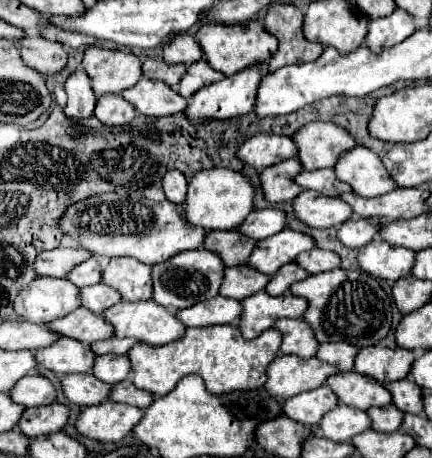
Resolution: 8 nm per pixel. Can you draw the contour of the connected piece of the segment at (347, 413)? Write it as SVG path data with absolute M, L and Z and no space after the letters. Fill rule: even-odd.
M339 404L319 424L319 430L325 438L333 442L349 442L353 436L371 428L371 418L367 412ZM329 434L329 436L327 436Z

